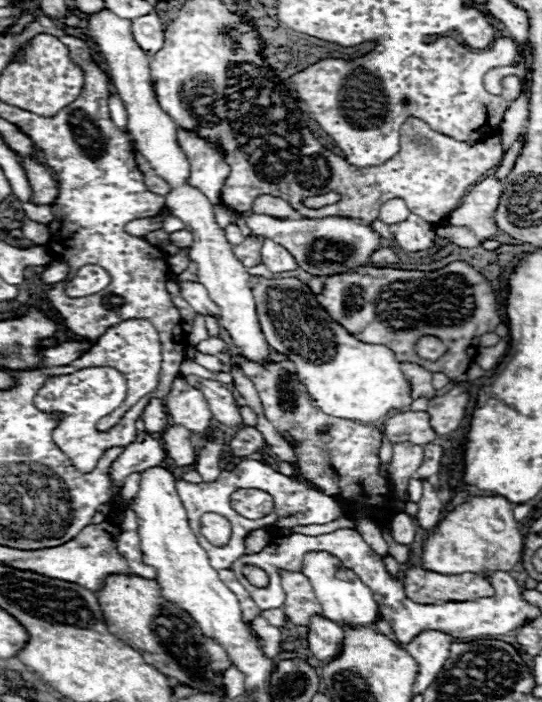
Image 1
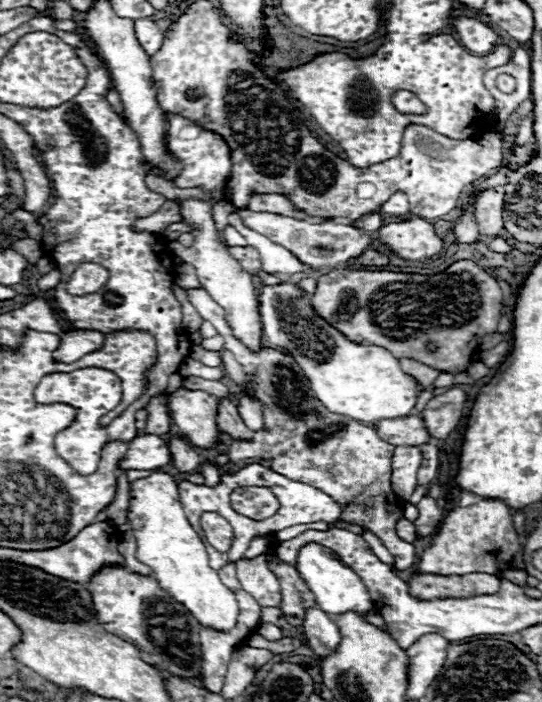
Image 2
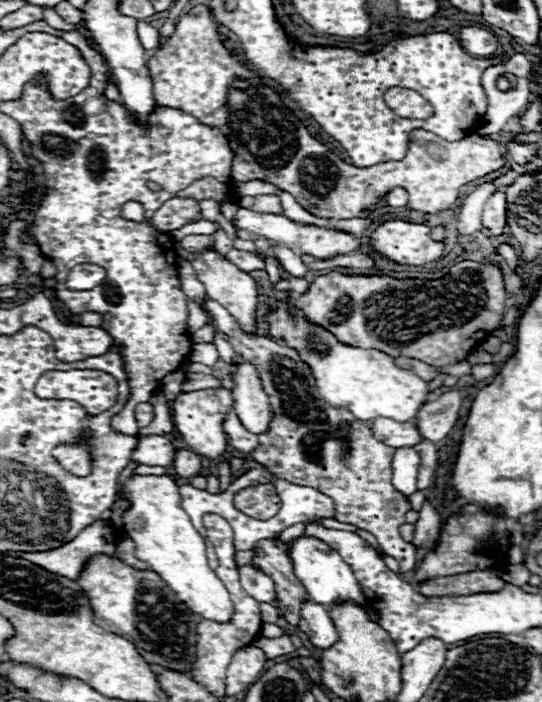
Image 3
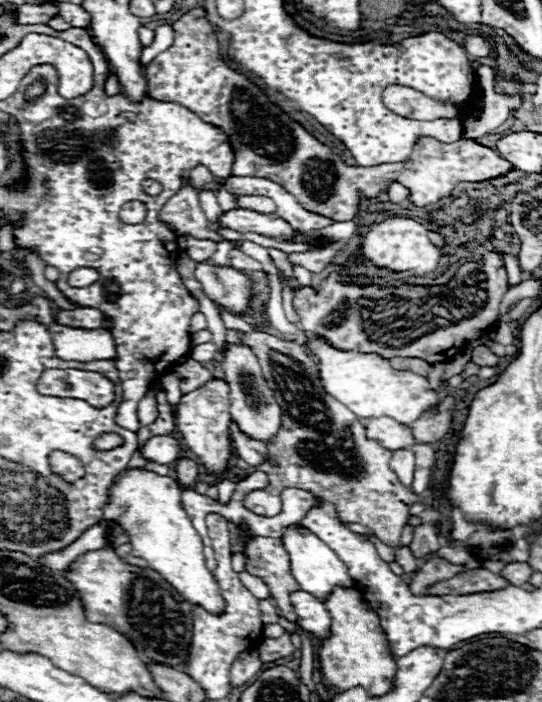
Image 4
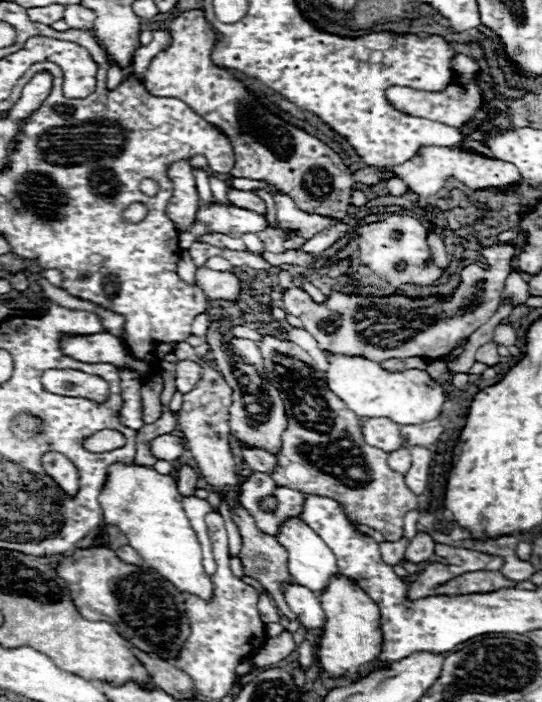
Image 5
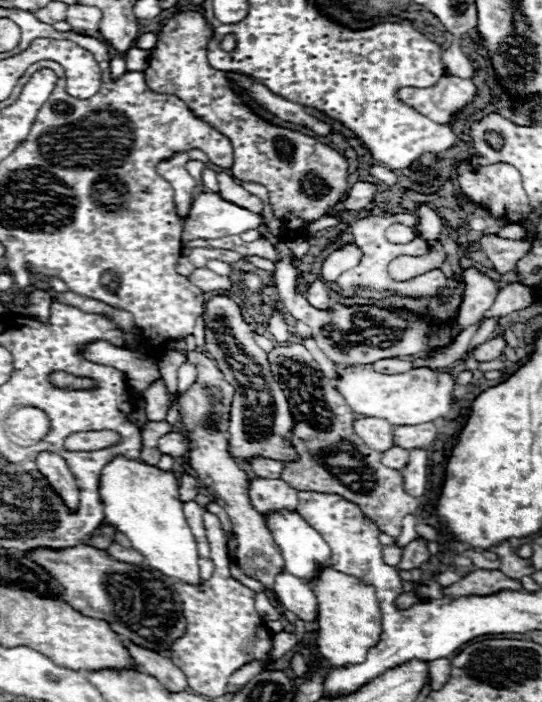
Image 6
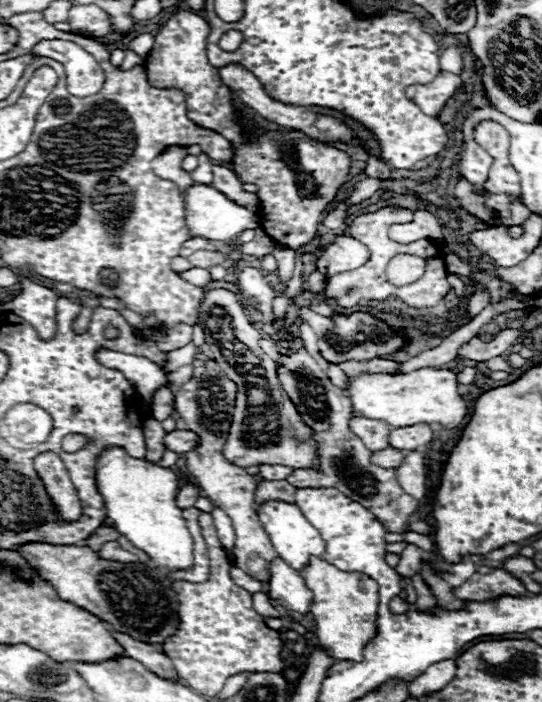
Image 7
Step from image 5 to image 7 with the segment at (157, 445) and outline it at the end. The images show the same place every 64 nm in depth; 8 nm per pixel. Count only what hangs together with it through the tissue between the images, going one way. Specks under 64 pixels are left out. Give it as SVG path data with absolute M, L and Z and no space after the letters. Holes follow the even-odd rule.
M174 430L174 432L166 434L166 438L164 438L164 446L178 454L186 454L192 448L196 448L198 444L200 444L200 438L192 430Z

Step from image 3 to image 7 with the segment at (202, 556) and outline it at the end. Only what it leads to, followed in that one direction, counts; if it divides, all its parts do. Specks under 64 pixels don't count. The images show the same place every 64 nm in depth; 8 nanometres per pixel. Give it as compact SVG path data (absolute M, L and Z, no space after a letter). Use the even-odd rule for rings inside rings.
M108 446L102 450L102 454L96 460L96 486L98 492L108 508L108 522L122 534L126 540L144 550L152 562L156 562L162 570L180 570L192 566L192 552L194 542L186 528L186 522L182 518L182 510L176 508L176 496L178 496L178 478L170 468L162 468L158 464L152 464L142 458L132 458L124 448L120 446Z

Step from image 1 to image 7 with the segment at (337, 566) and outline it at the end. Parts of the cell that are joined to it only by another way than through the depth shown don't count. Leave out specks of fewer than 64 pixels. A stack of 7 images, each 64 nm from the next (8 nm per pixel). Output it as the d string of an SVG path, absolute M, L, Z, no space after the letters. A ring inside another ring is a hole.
M268 500L256 508L256 514L268 532L268 538L276 552L292 564L292 568L304 568L308 564L310 556L322 556L324 554L324 540L320 538L320 532L306 520L306 516L300 512L296 504L286 504L278 500Z

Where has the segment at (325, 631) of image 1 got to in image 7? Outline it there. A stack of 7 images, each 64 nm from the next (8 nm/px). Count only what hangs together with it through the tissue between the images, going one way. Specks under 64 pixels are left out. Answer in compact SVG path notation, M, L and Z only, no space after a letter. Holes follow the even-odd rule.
M276 558L270 564L268 596L286 610L296 610L302 614L308 614L308 606L312 602L312 592L306 588L304 580L282 558Z

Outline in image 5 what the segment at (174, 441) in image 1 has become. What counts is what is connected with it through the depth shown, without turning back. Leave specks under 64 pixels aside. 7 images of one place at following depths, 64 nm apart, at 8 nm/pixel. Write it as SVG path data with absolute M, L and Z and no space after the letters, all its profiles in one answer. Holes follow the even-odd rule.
M182 466L178 470L176 482L178 482L178 490L182 496L194 496L194 492L198 488L198 474L190 466Z

